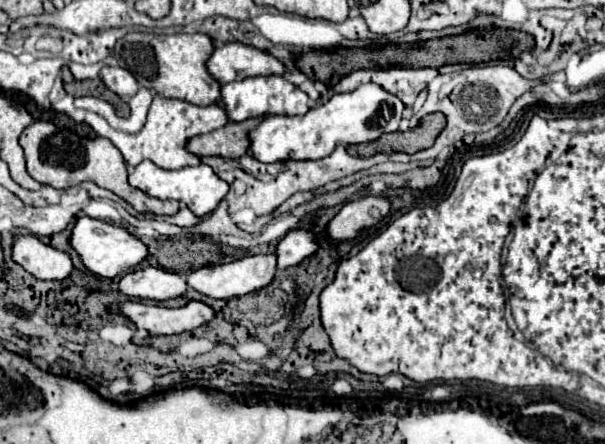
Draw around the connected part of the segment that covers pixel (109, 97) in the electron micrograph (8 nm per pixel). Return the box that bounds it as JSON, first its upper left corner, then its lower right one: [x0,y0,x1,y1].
[63,68,129,114]

